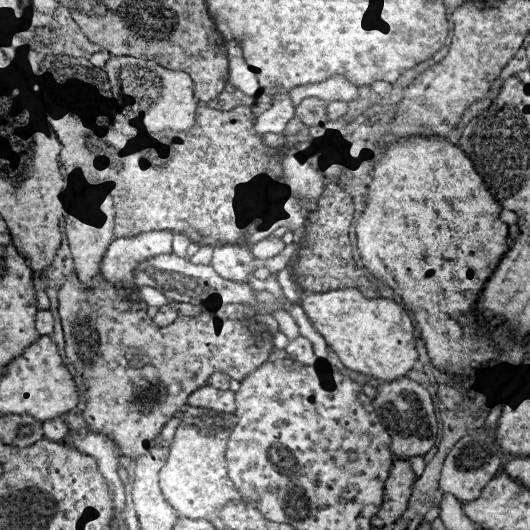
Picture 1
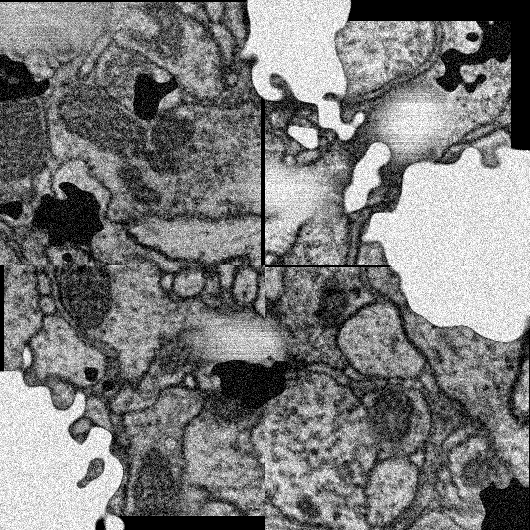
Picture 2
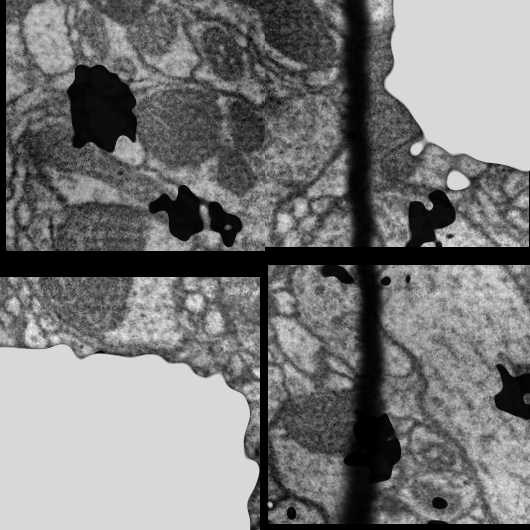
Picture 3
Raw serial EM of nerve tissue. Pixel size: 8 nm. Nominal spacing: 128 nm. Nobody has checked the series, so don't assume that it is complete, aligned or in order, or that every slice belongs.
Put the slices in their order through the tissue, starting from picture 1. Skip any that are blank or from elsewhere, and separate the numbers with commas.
1, 2, 3

